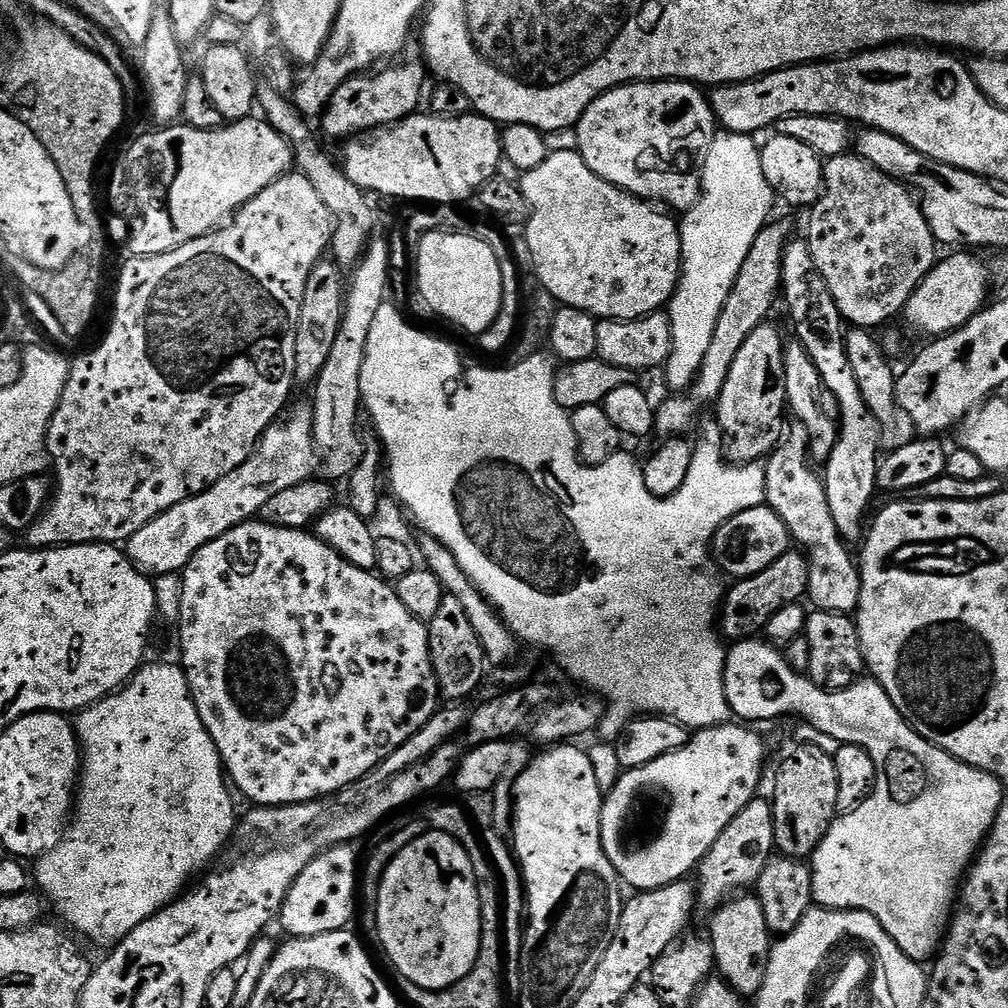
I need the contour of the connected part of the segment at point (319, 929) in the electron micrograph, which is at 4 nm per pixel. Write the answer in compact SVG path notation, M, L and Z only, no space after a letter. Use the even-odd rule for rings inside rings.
M337 844L334 848L325 848L320 855L314 857L298 874L296 881L290 886L284 898L284 905L278 913L278 924L284 927L284 936L299 938L302 936L321 936L331 932L342 932L349 927L352 915L358 904L358 864L356 868L356 852L352 844Z

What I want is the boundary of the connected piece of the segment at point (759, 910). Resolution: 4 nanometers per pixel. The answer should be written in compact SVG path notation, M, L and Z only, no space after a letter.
M740 894L721 904L711 913L710 939L716 955L716 966L725 983L745 998L755 997L764 987L766 966L772 953L773 933L766 926L766 914L762 902L754 894Z

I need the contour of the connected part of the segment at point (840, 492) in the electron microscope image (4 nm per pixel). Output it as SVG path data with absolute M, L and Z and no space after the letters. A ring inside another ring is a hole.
M796 239L789 241L783 254L782 298L786 300L797 339L809 352L825 389L836 400L839 423L837 442L822 468L826 502L830 502L830 514L834 514L841 537L848 542L860 542L866 535L868 507L878 495L876 475L882 459L880 423L870 406L866 406L866 398L862 398L862 390L854 379L854 370L850 370L850 358L846 358L846 328L835 299L817 269L807 241Z

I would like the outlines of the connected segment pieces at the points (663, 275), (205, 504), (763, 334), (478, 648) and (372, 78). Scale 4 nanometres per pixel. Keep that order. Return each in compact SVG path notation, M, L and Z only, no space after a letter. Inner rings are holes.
M549 151L548 157L542 162L542 166L534 166L534 170L523 173L519 177L518 187L524 195L524 202L528 205L529 213L526 217L528 223L528 252L532 255L532 268L536 271L539 287L545 288L553 298L565 308L577 308L588 312L600 320L637 320L640 316L648 316L652 312L659 312L672 299L676 288L680 284L682 261L680 258L680 225L674 219L671 220L667 211L661 210L655 203L642 200L638 196L632 196L623 192L618 186L598 178L590 166L586 166L579 152Z
M308 402L294 404L291 405L292 413L290 413L290 408L287 415L277 419L264 431L252 457L246 462L242 462L242 466L238 466L238 470L230 470L230 474L226 474L226 478L214 482L214 486L210 486L205 492L190 497L186 502L178 502L178 506L170 506L170 510L158 514L158 518L154 518L146 526L142 526L142 530L135 532L126 542L128 559L137 568L148 574L162 576L171 572L183 573L190 558L194 558L194 554L199 548L206 546L206 542L226 534L231 528L238 527L239 524L259 517L262 506L266 506L266 502L270 498L274 498L274 494L286 490L286 486L296 486L298 482L313 479L318 472L318 457L312 437L312 405Z
M772 322L760 324L750 334L750 338L746 338L742 350L738 350L738 358L734 358L734 366L730 366L726 386L722 386L720 399L714 405L716 411L714 416L719 423L720 431L730 441L731 455L741 461L756 462L767 457L785 435L784 414L786 416L787 405L784 385L785 343L785 337L780 337L779 330Z
M445 595L438 606L438 614L427 621L428 645L432 651L432 669L436 672L436 681L440 683L443 699L448 702L464 702L480 688L484 680L486 657L480 639L474 634L474 626L470 626L470 618L466 618L466 610L462 610L462 602L458 598Z
M396 64L393 68L381 67L367 74L352 76L334 94L322 113L324 132L328 136L344 136L356 138L361 134L371 134L378 128L389 128L391 124L399 124L408 116L417 115L420 99L425 99L424 76L426 68L420 64Z

